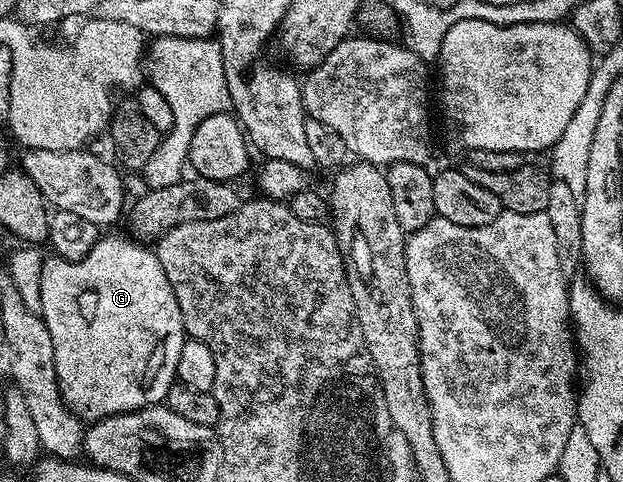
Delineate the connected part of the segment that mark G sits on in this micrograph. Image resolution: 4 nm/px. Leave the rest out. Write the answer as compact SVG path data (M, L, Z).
M99 236L92 251L79 261L65 261L63 257L47 256L42 263L40 277L40 316L48 327L48 335L52 335L52 351L56 355L56 379L62 392L66 408L74 412L83 422L93 423L113 413L131 413L149 405L160 405L165 402L168 391L176 383L176 362L180 360L180 347L187 341L186 328L182 326L180 307L176 303L176 295L168 283L168 275L158 262L158 254L153 248L126 237Z

